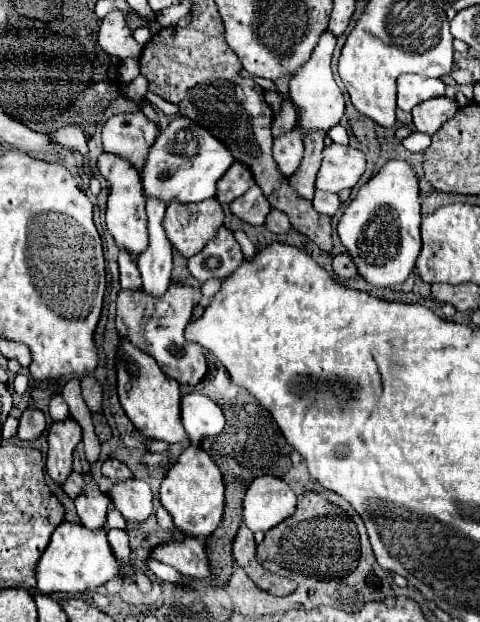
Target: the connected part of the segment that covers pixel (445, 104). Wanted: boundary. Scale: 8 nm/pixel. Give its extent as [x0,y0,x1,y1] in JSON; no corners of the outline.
[413,97,459,135]

